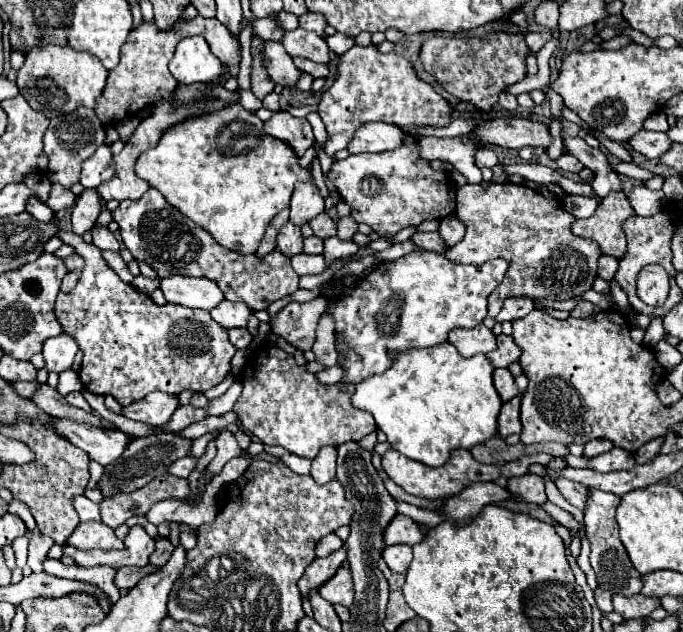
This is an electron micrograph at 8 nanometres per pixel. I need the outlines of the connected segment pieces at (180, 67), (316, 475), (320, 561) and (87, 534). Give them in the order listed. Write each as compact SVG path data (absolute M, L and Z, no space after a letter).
M201 36L183 38L177 44L169 70L181 84L213 82L223 76L221 62L211 54L209 44Z
M325 446L317 454L311 466L311 476L317 484L325 484L335 478L335 458L337 458L337 450L333 446Z
M339 548L337 552L333 552L325 558L315 558L297 584L303 598L309 600L311 590L319 590L319 586L323 586L333 576L333 572L337 572L337 568L343 564L345 558L347 558L345 548Z
M81 522L75 532L67 538L67 544L79 550L123 550L125 544L113 532L113 528L105 526L103 522Z

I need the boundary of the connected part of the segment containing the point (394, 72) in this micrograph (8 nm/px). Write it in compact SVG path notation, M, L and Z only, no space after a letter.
M355 44L351 50L347 50L343 56L339 56L337 78L331 84L331 88L321 94L321 102L319 102L319 116L323 118L323 124L329 132L325 152L331 158L337 150L343 150L349 144L349 138L365 122L389 122L389 124L395 124L401 130L405 130L405 134L421 136L419 130L423 130L423 128L445 128L445 126L449 126L451 114L453 114L451 104L441 94L437 94L435 88L429 82L423 82L417 76L413 64L407 58L403 58L395 52L383 54L383 52L379 52L379 48L375 44L371 44L367 48Z

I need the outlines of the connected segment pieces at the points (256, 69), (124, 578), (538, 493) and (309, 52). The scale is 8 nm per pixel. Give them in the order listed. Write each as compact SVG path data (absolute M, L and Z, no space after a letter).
M253 36L253 48L251 48L251 54L253 54L253 70L251 70L251 92L263 100L269 92L273 92L275 84L269 82L269 76L261 64L261 48L263 48L263 40Z
M125 566L125 568L119 568L119 570L117 570L117 578L115 578L115 582L117 582L119 588L129 590L129 588L133 588L143 576L147 576L147 574L155 572L155 570L157 570L157 568L153 568L153 566L145 566L145 568Z
M523 474L519 478L511 478L507 484L507 490L513 494L515 500L519 502L531 502L531 504L545 504L545 482L539 476L533 474Z
M279 26L279 30L283 32L281 44L285 46L291 58L303 56L313 62L329 64L329 48L327 48L327 42L319 34L309 34L307 30L301 30L301 28L285 30Z

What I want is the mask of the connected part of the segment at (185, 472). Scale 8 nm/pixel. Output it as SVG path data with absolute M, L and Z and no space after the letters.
M195 456L179 458L177 462L173 462L173 466L169 468L169 472L175 474L175 476L179 476L179 478L187 478L191 472L195 472L197 462L199 462L199 458L195 458Z

